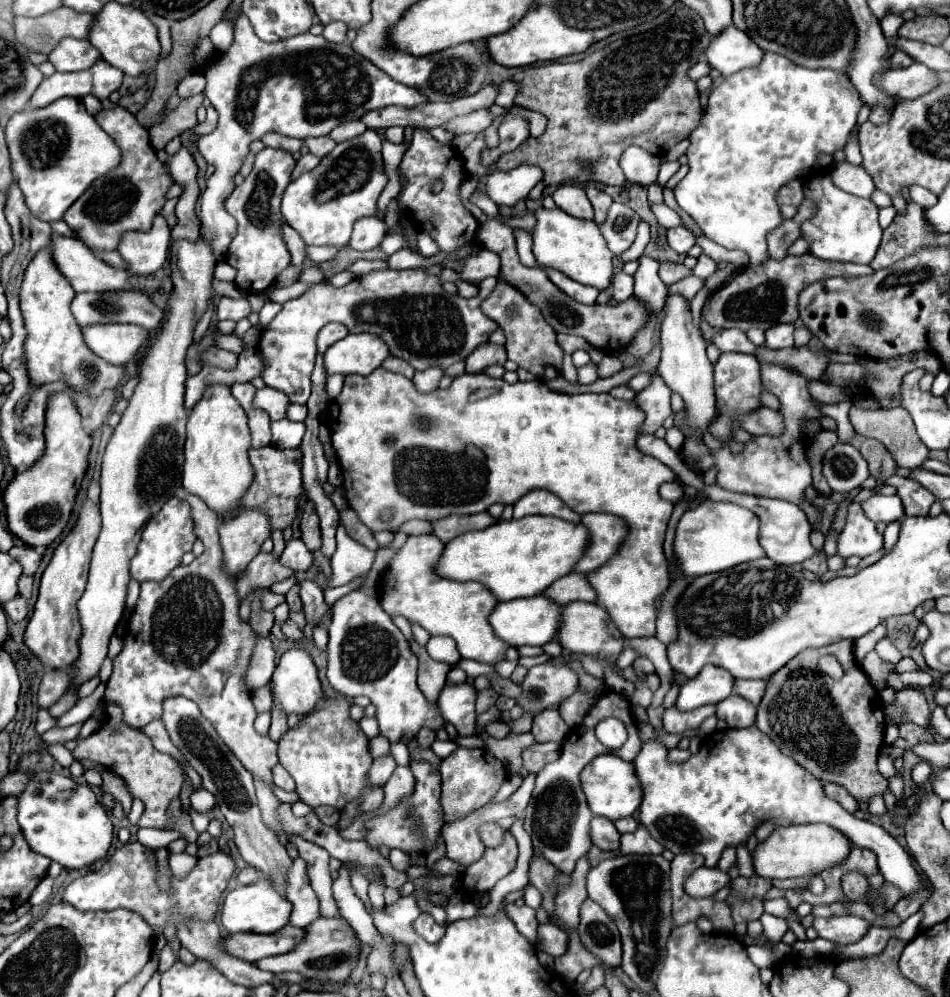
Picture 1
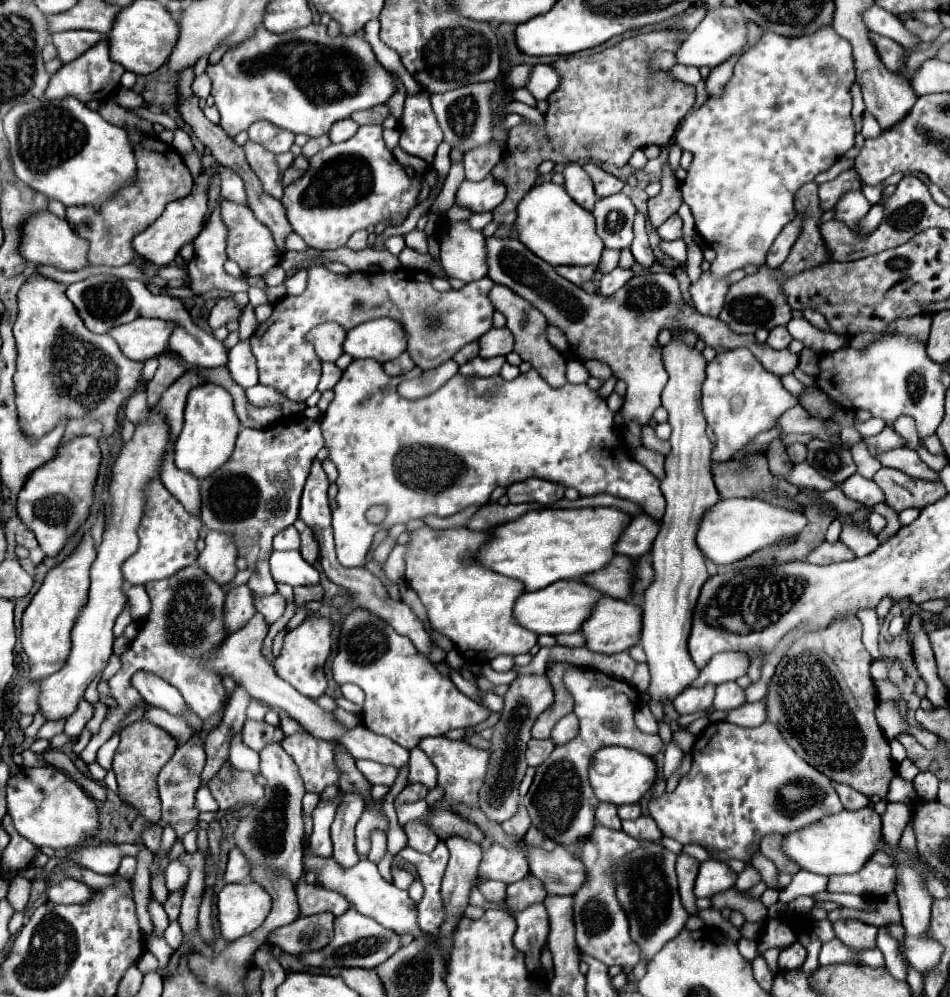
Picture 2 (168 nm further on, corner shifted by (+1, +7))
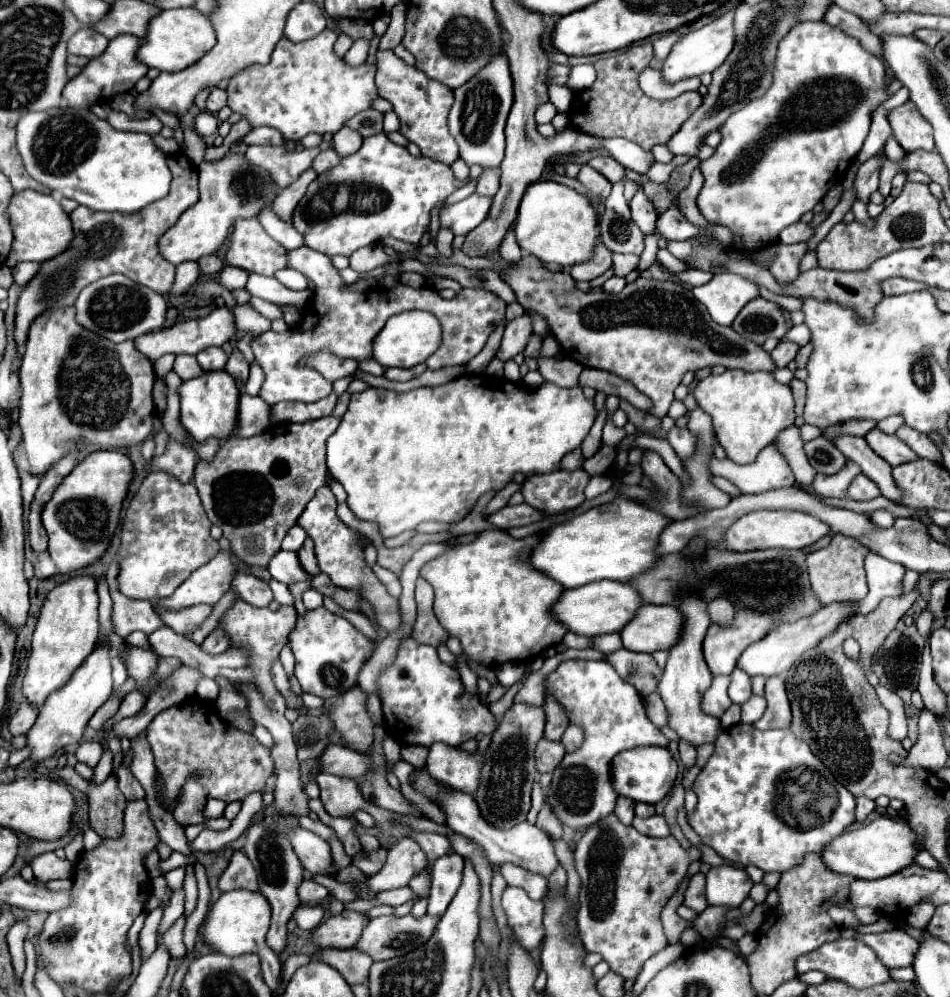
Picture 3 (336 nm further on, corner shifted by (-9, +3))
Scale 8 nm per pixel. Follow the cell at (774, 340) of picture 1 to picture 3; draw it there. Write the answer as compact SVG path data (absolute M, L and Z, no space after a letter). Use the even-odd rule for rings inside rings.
M780 341L778 347L770 353L770 357L772 357L772 361L778 367L786 367L794 359L796 353L798 353L798 345L796 343L784 343L784 341Z

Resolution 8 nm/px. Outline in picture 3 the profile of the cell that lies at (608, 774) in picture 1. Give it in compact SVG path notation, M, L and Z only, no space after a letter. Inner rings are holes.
M658 745L632 747L626 751L620 751L612 761L614 789L620 795L630 797L634 801L644 801L644 803L652 803L652 805L662 801L674 787L676 777L678 777L678 763L666 747L658 747Z

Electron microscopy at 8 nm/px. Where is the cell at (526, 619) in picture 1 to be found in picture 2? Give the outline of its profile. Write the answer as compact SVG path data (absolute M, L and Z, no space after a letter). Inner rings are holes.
M578 579L568 581L556 581L540 591L522 593L514 603L514 621L522 625L524 629L536 633L536 635L558 635L558 633L574 633L580 629L582 621L590 615L590 609L596 599L600 599L602 593L590 589L588 585L580 583Z

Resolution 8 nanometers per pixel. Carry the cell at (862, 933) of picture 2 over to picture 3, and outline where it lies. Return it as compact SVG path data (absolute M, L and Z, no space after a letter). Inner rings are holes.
M892 929L880 935L860 935L858 939L872 947L880 961L884 961L884 965L888 965L890 969L910 967L918 951L918 941L902 929Z

